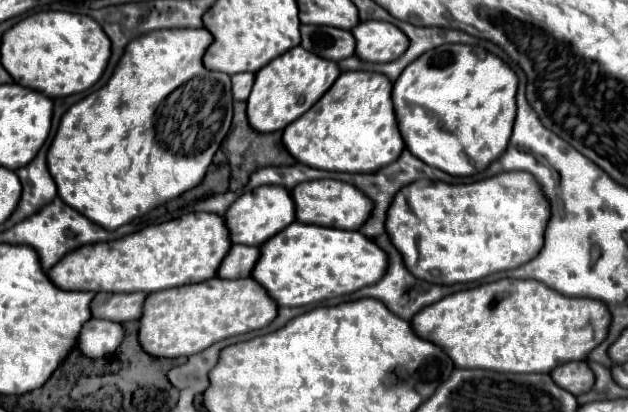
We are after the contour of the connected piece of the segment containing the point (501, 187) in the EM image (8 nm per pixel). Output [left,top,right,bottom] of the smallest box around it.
[385,172,551,284]

